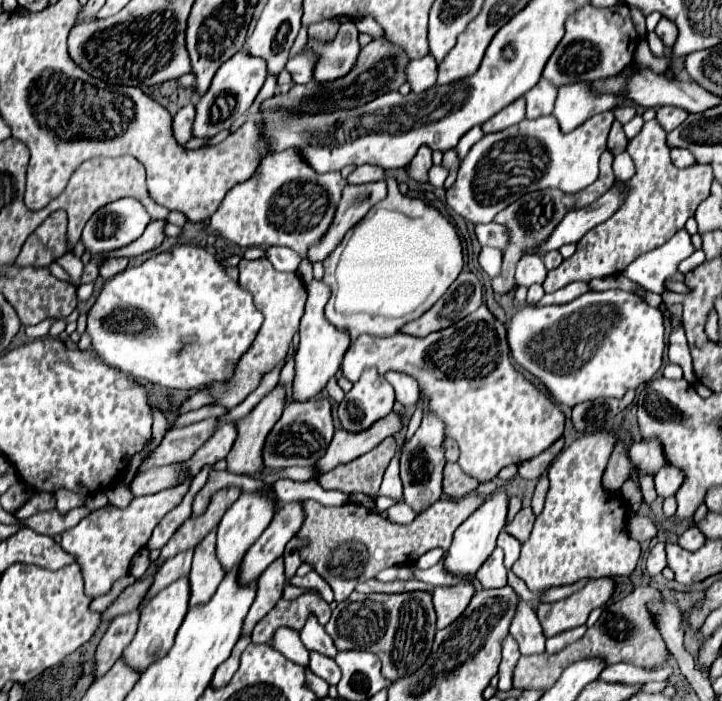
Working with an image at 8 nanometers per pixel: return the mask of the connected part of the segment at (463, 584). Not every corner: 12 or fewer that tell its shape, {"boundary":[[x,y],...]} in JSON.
{"boundary":[[474,577],[434,589],[438,629],[468,607]]}

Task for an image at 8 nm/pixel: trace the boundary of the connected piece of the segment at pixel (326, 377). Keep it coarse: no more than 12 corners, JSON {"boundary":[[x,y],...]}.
{"boundary":[[308,283],[292,401],[338,373],[348,333],[324,317],[330,287]]}

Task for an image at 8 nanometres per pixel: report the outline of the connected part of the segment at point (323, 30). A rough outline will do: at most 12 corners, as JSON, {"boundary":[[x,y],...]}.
{"boundary":[[320,21],[308,27],[310,39],[330,43],[340,23]]}

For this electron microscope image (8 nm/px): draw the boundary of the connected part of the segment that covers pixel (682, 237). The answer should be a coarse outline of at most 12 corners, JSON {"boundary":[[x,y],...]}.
{"boundary":[[682,229],[662,247],[642,253],[622,271],[654,293],[692,253]]}

